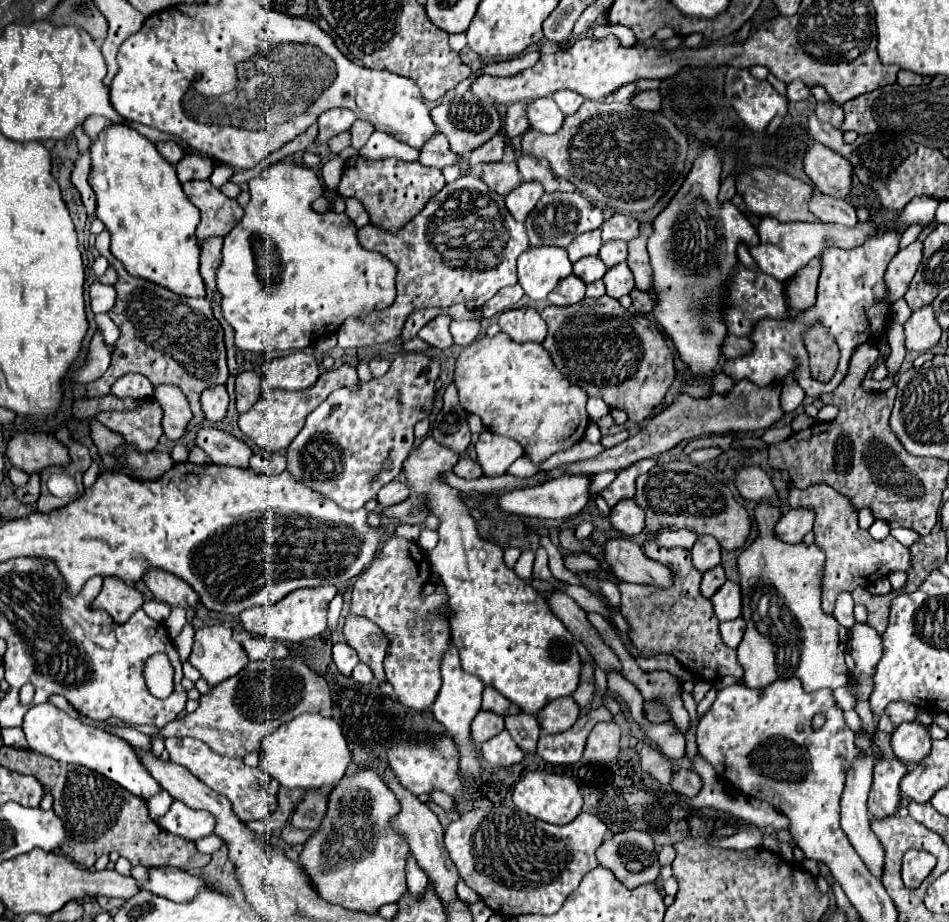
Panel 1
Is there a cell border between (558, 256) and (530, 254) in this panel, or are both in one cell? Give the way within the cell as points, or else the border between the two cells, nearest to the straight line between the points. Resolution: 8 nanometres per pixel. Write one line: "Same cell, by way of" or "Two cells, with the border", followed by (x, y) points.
Same cell, by way of (544, 253)

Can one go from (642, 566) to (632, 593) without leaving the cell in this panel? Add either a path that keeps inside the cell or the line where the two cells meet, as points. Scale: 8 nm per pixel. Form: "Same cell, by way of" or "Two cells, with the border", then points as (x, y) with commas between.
Two cells, with the border (619, 580), (633, 584), (652, 584), (661, 588), (666, 588), (672, 584), (672, 574), (669, 568), (660, 562), (651, 560), (646, 555), (644, 548)

